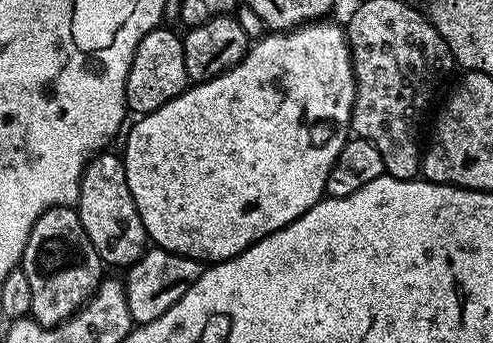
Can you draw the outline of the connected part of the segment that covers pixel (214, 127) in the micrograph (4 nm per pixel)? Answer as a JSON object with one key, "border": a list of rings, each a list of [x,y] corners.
{"border":[[[324,18],[312,20],[310,24],[302,24],[300,28],[292,28],[286,32],[272,31],[264,34],[248,47],[243,60],[237,62],[229,71],[222,72],[212,80],[192,83],[180,96],[165,102],[165,106],[140,115],[136,119],[139,121],[131,129],[126,129],[127,141],[123,144],[121,159],[125,166],[125,178],[129,182],[129,194],[133,194],[133,202],[137,206],[137,214],[141,214],[148,241],[156,248],[164,248],[166,252],[213,265],[241,254],[261,238],[301,218],[305,210],[309,210],[318,200],[324,199],[329,170],[333,170],[333,162],[341,152],[341,146],[345,146],[349,138],[354,101],[355,67],[351,64],[351,47],[347,44],[347,33],[342,23],[334,24],[331,18]]]}

